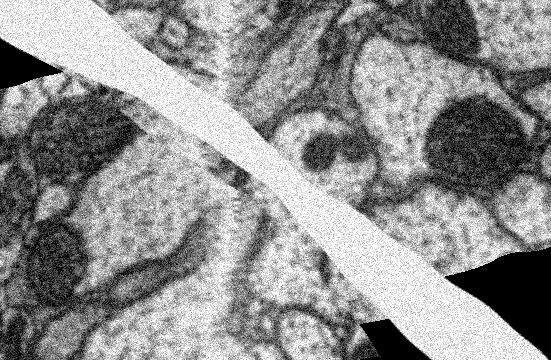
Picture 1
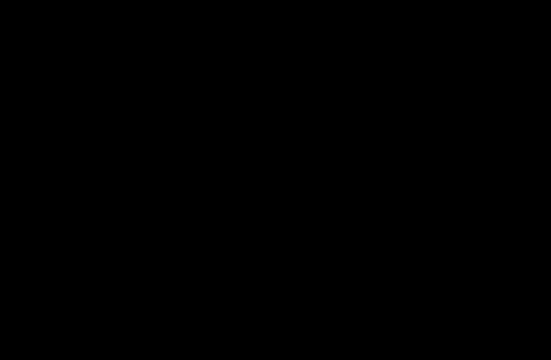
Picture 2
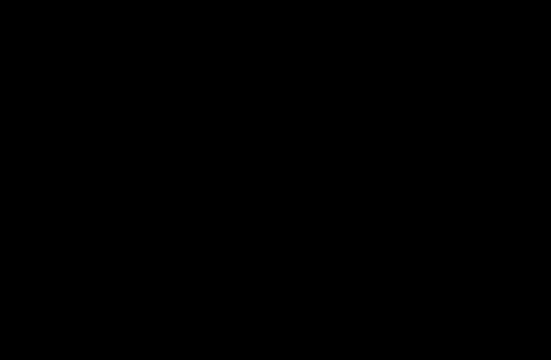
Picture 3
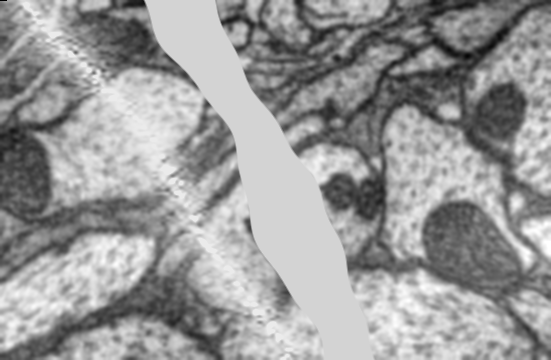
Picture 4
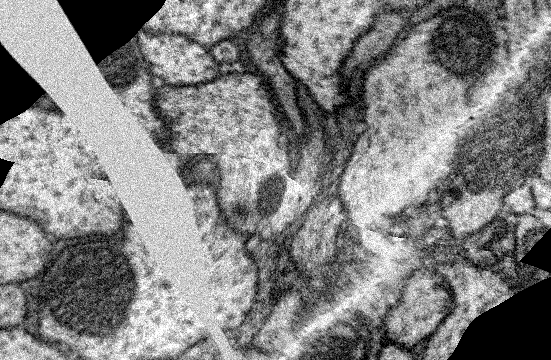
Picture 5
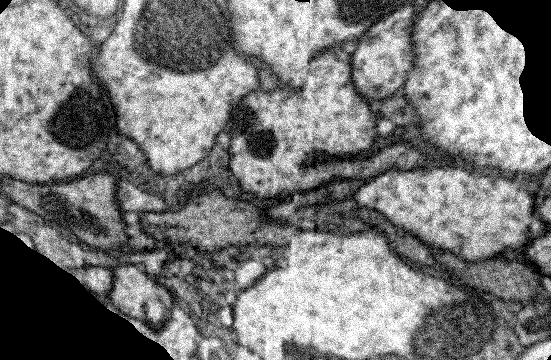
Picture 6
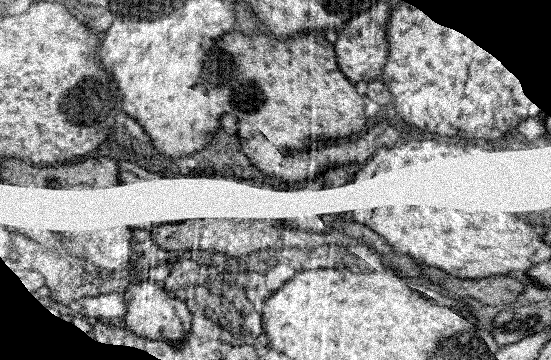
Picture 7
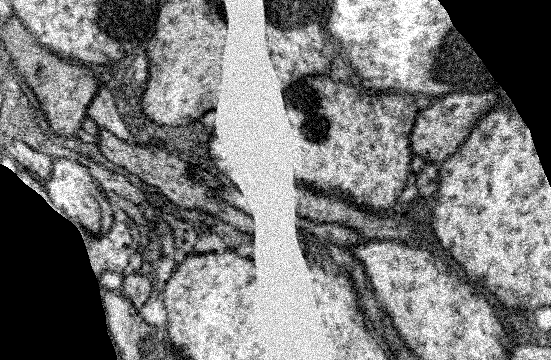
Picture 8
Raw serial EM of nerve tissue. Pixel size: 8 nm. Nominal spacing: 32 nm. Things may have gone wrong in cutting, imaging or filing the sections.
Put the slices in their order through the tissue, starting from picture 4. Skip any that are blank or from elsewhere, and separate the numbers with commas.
4, 8, 7, 6, 1, 5

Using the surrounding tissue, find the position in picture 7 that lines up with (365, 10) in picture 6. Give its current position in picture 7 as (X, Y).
(343, 2)

